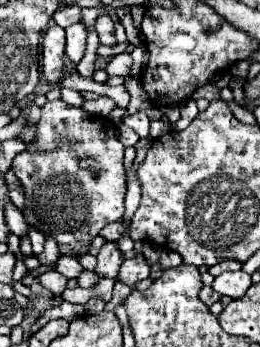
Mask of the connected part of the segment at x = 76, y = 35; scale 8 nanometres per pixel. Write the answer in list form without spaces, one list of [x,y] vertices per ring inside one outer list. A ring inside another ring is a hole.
[[[82,23],[71,25],[65,29],[66,33],[66,55],[74,63],[78,63],[86,49],[87,32]]]

